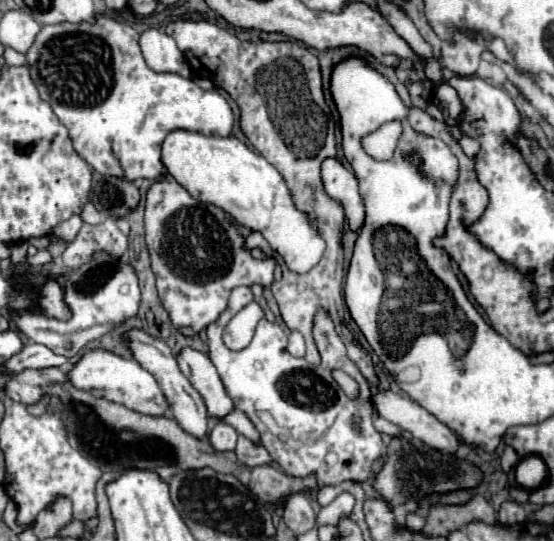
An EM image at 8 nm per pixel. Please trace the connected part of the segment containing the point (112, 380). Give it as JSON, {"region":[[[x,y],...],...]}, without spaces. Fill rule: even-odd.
{"region":[[[90,350],[80,358],[80,362],[72,368],[72,372],[68,376],[76,388],[102,396],[102,398],[108,398],[112,402],[124,404],[130,410],[136,410],[146,416],[158,418],[158,416],[164,416],[170,408],[156,378],[148,370],[144,370],[134,358],[122,358],[122,356],[116,356],[106,350]]]}

